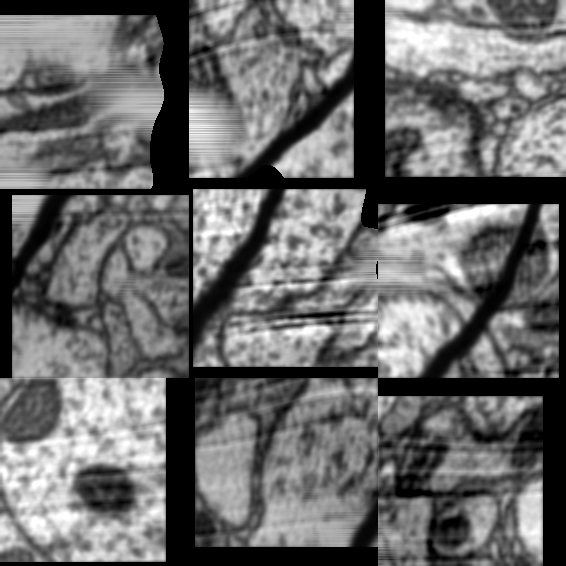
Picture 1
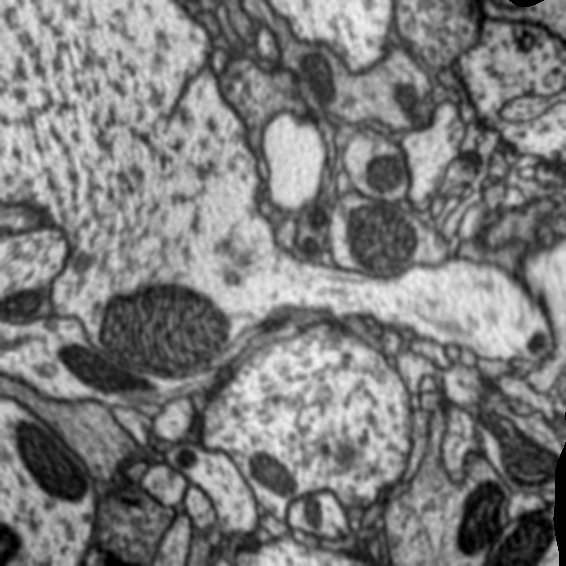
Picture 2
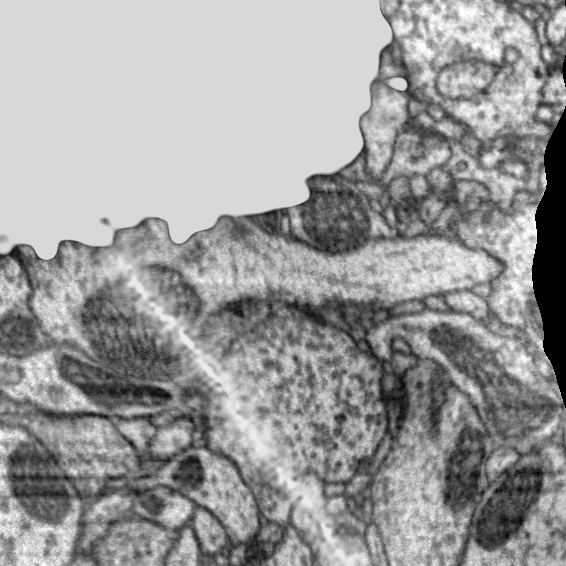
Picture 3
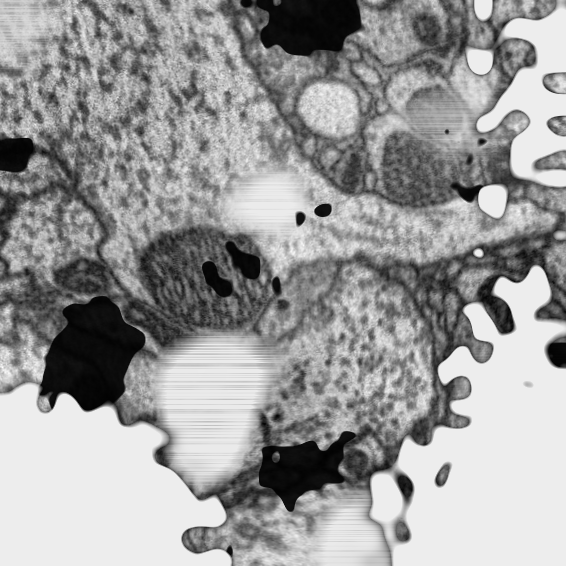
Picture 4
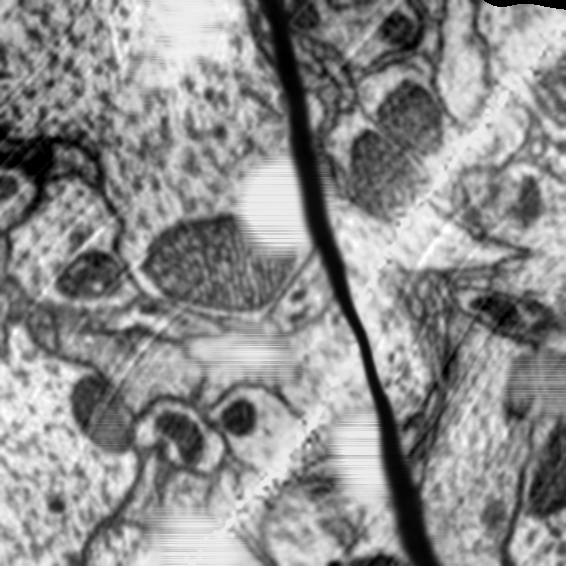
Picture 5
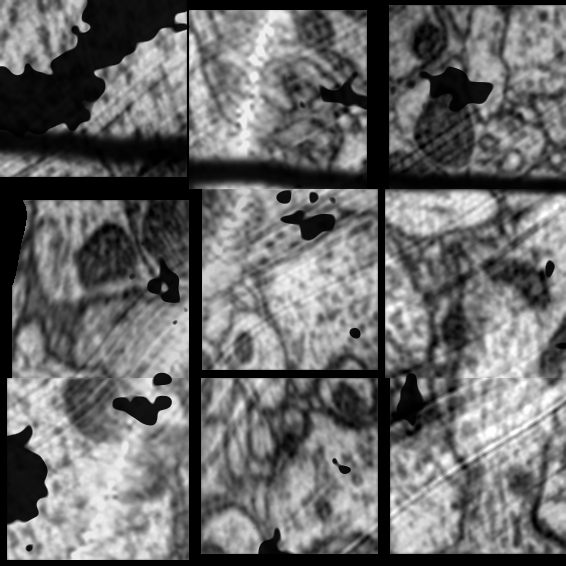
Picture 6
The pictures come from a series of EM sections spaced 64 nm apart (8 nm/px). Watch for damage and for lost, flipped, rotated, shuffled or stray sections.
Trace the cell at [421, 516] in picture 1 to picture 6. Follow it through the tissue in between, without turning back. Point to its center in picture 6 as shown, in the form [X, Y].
[486, 76]

